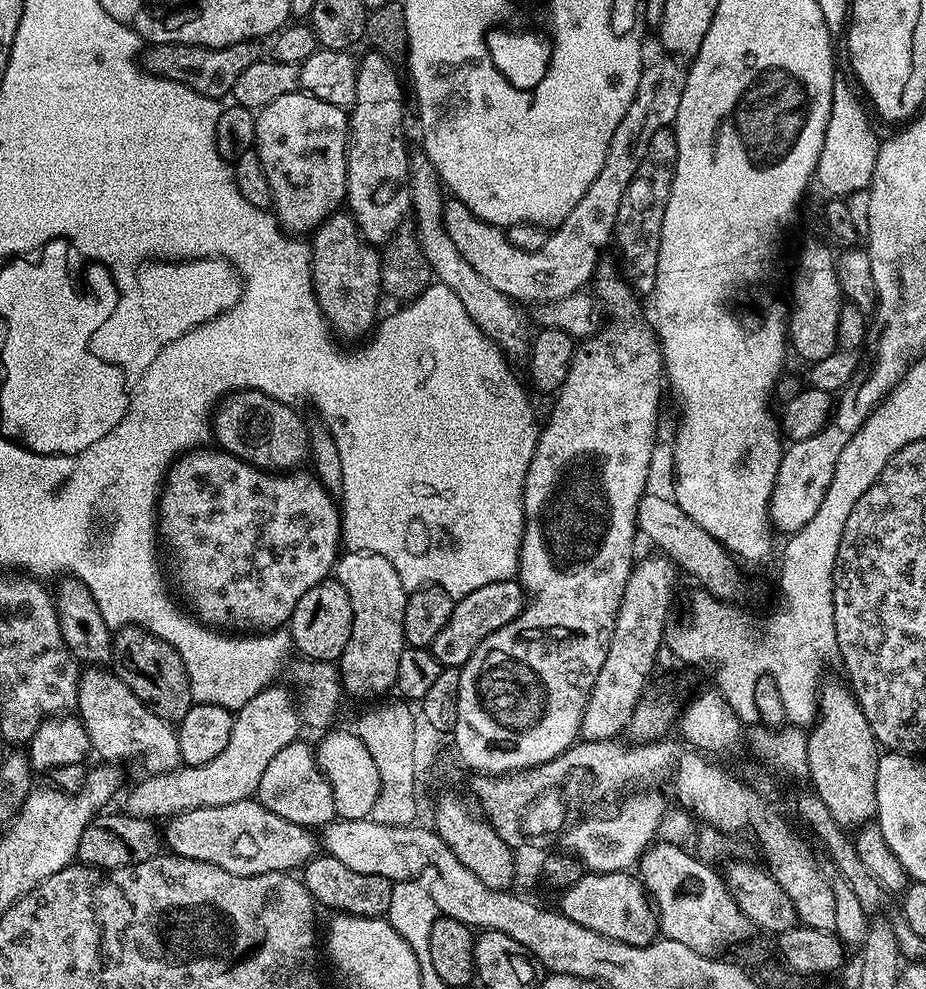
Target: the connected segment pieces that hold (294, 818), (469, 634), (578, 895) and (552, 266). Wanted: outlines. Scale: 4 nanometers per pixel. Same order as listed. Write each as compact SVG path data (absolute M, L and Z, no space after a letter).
M297 742L286 746L286 750L280 750L274 756L274 762L270 762L270 766L266 766L262 773L255 799L266 810L278 814L278 818L286 818L286 822L294 822L309 830L323 829L337 819L332 787L320 769L319 759L311 743Z
M513 578L482 586L482 590L474 590L474 594L463 596L453 603L450 622L446 622L438 638L434 638L430 650L444 668L459 669L478 650L480 644L487 641L488 636L518 619L525 607L526 593L521 588L519 579Z
M594 872L584 874L559 897L559 911L565 918L581 924L586 930L594 930L611 940L630 946L651 944L658 936L656 910L643 884L628 872Z
M664 59L668 60L656 60L653 64L651 61L641 72L634 102L630 102L626 114L622 114L622 122L618 122L618 130L614 130L614 138L610 138L606 162L602 162L598 178L594 178L582 202L578 202L578 206L574 206L574 210L570 210L570 214L553 231L556 233L545 242L544 248L523 252L504 237L503 227L478 219L462 201L452 198L445 203L446 234L450 234L454 246L458 246L458 254L462 254L462 258L466 258L466 262L470 262L470 266L474 266L474 270L494 286L494 290L513 302L525 300L528 306L555 304L556 300L581 291L584 283L595 277L602 263L600 255L604 247L614 240L618 206L626 194L626 186L630 186L638 166L642 166L646 158L650 138L654 138L658 130L676 123L686 68L680 65L683 63L679 59Z

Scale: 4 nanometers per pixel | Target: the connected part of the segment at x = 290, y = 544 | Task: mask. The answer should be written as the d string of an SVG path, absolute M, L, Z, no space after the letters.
M193 450L185 453L166 473L166 487L158 500L158 528L168 539L172 547L172 560L176 563L176 576L180 579L180 592L184 595L183 603L205 625L228 626L224 624L237 624L240 630L276 630L287 625L292 619L294 606L298 606L302 594L318 582L329 579L333 575L338 559L338 553L342 548L342 512L334 501L333 493L316 478L315 475L307 476L304 470L296 470L291 474L277 474L262 468L255 468L252 464L241 460L230 452L215 450L216 452L204 452L208 450Z

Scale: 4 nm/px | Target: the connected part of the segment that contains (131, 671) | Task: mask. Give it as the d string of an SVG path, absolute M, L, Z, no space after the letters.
M125 626L115 633L114 636L114 664L118 669L118 675L126 686L138 697L141 702L158 718L169 722L179 722L186 718L186 714L191 710L194 703L190 682L186 674L186 666L182 658L164 640L156 636L151 636L142 628L135 626Z

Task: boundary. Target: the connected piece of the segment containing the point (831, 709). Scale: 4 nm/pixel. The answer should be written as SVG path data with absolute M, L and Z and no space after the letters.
M825 683L818 692L818 715L807 733L807 779L812 780L811 791L830 810L833 820L844 830L856 830L867 825L876 815L878 802L878 762L882 755L862 714L860 703L843 683Z

